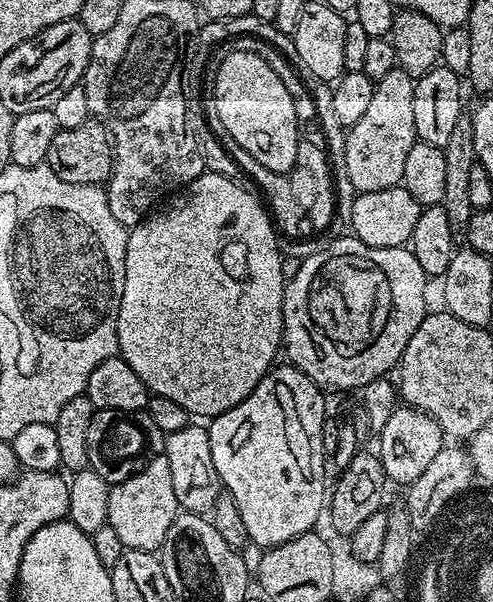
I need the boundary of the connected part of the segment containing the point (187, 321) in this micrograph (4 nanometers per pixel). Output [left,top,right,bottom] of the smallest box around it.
[116,171,286,419]

